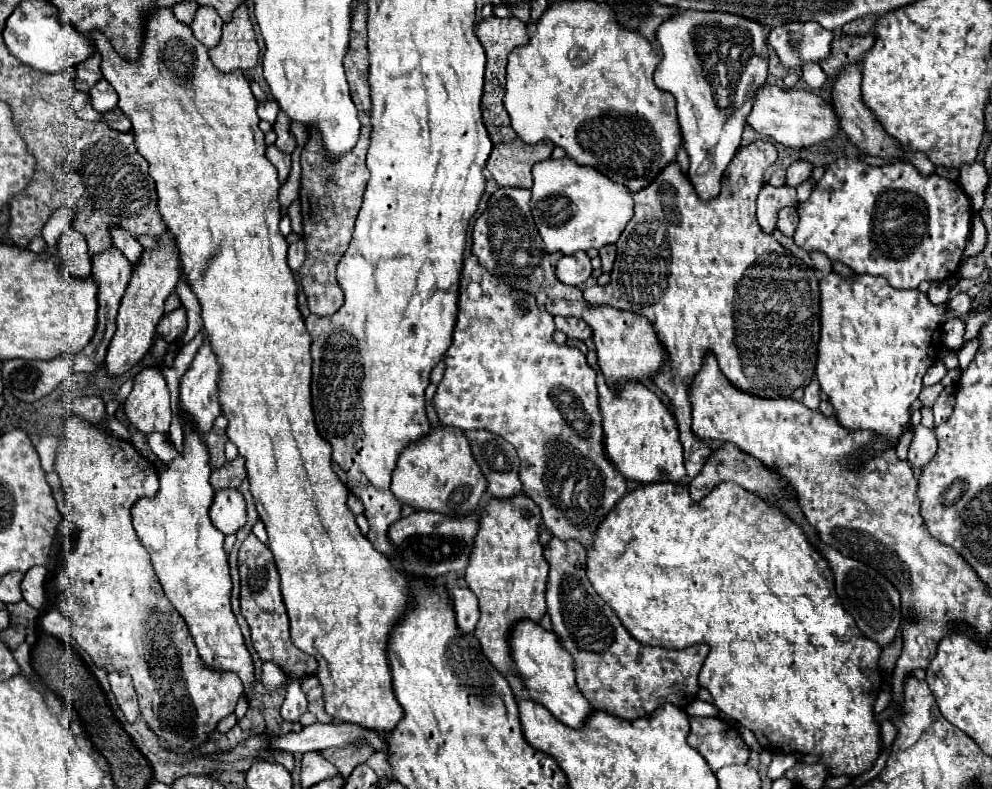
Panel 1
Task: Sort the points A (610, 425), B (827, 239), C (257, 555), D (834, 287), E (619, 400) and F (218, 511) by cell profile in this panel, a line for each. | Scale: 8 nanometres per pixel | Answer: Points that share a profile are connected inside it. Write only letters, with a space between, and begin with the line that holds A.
A E
B
C
D
F

